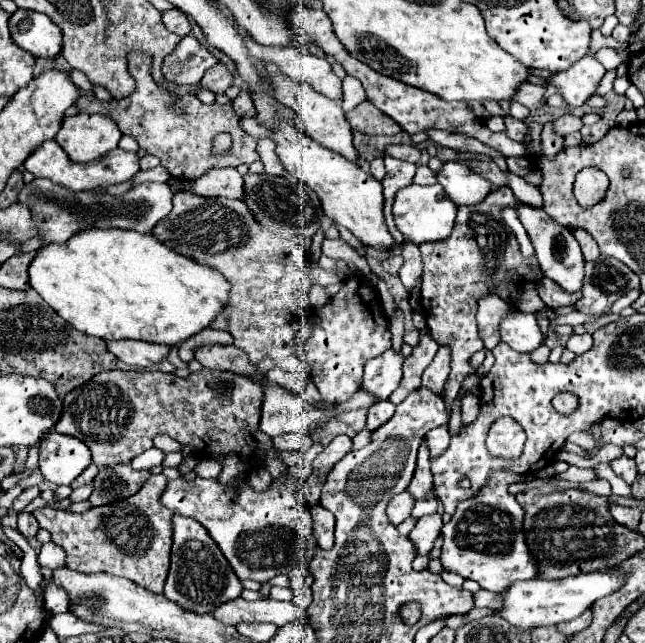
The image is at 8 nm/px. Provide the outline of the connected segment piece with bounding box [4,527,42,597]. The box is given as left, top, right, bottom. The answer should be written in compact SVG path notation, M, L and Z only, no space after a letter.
M6 527L4 531L6 531L8 539L12 539L24 551L24 557L22 557L22 577L24 577L24 583L30 587L30 591L34 595L42 597L42 575L40 575L40 565L36 561L34 549L28 545L26 539L22 539L20 531L10 529L10 527Z

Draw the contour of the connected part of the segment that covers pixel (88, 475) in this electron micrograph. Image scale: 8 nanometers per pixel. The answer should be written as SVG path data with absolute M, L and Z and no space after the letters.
M94 465L86 467L86 471L82 471L82 475L76 479L76 483L70 483L70 487L72 487L72 489L76 489L76 487L82 487L82 485L88 485L88 483L92 483L92 479L94 479L94 473L98 473L98 467L94 467Z

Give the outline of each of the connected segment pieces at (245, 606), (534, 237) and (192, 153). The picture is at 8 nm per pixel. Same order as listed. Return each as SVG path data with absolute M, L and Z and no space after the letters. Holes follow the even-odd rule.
M236 597L228 603L218 605L212 615L226 625L238 623L274 623L278 627L294 621L298 617L296 607L290 601L276 601L276 599L258 599L258 601L244 601Z
M520 203L516 211L518 211L518 217L520 217L530 241L532 241L532 247L536 251L536 257L540 261L540 269L542 269L544 277L558 283L564 291L570 291L570 293L580 291L582 289L582 275L584 275L584 257L582 257L580 245L572 237L572 233L568 231L568 227L558 225L542 209L534 209L534 207Z
M130 51L128 55L128 69L130 75L136 81L136 89L124 97L124 99L112 99L112 101L100 101L96 97L88 97L82 89L78 91L76 107L82 113L104 113L116 121L120 131L124 135L130 135L138 141L140 149L144 149L150 155L156 155L170 171L172 177L180 181L194 181L200 179L208 169L212 167L238 167L242 163L250 165L258 161L256 153L256 137L250 137L240 127L240 117L234 113L232 103L220 105L204 105L196 95L174 95L162 85L158 85L152 75L152 57L142 51ZM218 133L230 133L232 135L232 147L224 157L214 157L210 153L212 139Z

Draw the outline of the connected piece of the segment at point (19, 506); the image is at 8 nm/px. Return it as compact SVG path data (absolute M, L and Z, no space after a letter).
M28 487L28 489L24 489L24 491L14 499L12 509L14 509L16 513L20 513L20 511L22 511L28 503L32 503L38 495L40 495L40 489L38 489L38 487Z

